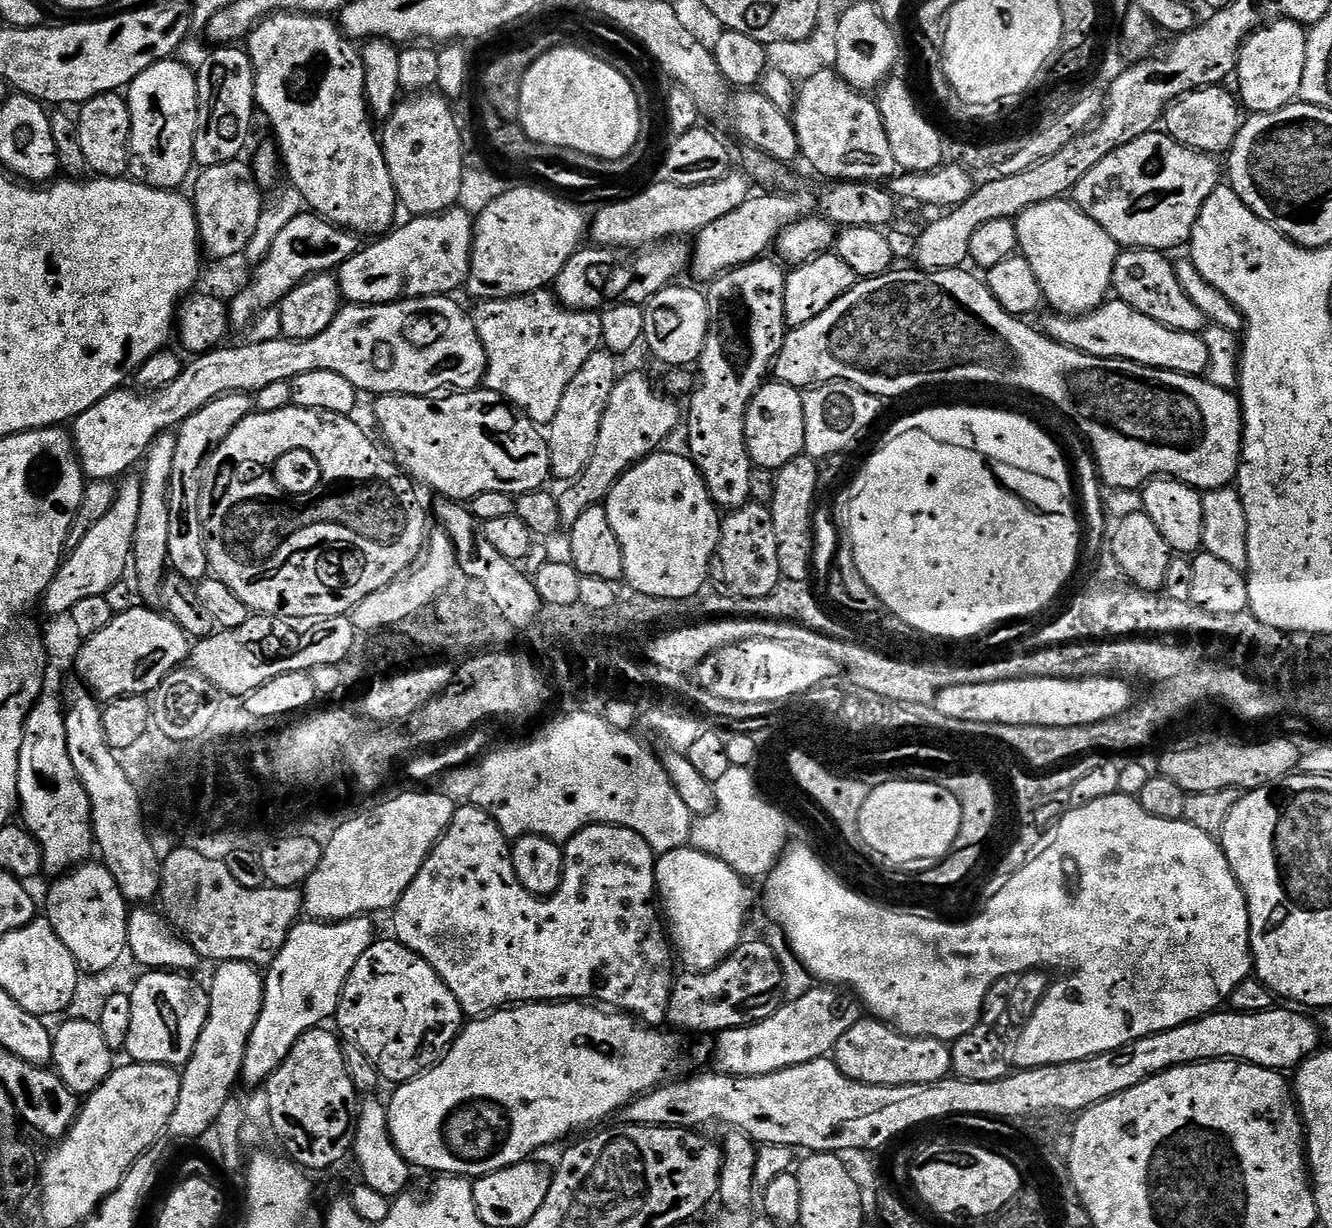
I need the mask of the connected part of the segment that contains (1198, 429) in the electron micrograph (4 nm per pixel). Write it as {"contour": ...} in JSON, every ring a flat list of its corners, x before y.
{"contour":[[963,267,947,268,941,272,925,272,923,270,911,270,912,272,899,272,893,270,884,276,875,276,869,280,860,280,834,306,826,306,818,318,806,322,802,326,791,329,785,335,782,350,774,361,774,376,779,383,789,384,791,388,807,390,821,384,852,384,871,396,887,398,887,396,904,396,907,392,916,392,919,388,928,388,931,384,997,384,1000,388,1021,388,1048,404,1053,404,1064,416,1069,416,1076,423,1076,428,1092,443,1092,452,1096,471,1100,473,1100,479,1105,485,1112,488,1124,488,1120,490,1140,490,1149,480,1160,477,1180,480,1184,484,1199,490,1201,493,1218,491,1220,488,1229,487,1240,474,1240,449,1244,443,1244,413,1240,410,1240,397,1235,391,1227,388,1219,388,1207,378,1199,376,1187,376,1181,372,1171,372,1161,368,1151,368,1135,364,1129,360,1111,360,1110,358,1098,358,1090,354,1082,354,1070,346,1062,346,1056,340,1051,340,1043,331,1035,332,1028,325,1027,319,1011,316,990,294,987,283,970,273,964,272]]}

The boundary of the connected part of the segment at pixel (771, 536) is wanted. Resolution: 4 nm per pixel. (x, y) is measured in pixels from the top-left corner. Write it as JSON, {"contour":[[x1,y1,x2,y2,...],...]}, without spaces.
{"contour":[[749,502,721,519,718,568,719,564,728,583,727,591,734,596,762,598,780,584,778,537,774,534,774,518,769,505]]}

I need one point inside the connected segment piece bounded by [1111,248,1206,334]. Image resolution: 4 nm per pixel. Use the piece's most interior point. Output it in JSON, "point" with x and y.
{"point":[1148,282]}

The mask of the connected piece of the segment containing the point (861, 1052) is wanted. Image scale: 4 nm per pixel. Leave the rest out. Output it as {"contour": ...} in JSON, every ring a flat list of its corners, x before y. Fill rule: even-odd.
{"contour":[[861,1018,838,1038,834,1059,846,1078,887,1088,933,1084,949,1079,952,1070,952,1049,945,1041,931,1040,929,1036,904,1036,891,1024,875,1018]]}

